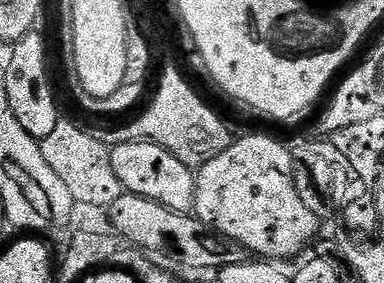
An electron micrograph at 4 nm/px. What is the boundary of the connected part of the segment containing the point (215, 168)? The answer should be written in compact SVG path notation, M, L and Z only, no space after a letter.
M263 133L240 136L232 140L228 149L221 151L209 163L199 166L195 173L194 216L210 225L216 233L241 243L248 254L259 259L276 263L286 262L286 257L295 257L315 237L321 225L320 218L305 207L297 187L293 183L293 163L290 148L282 145L275 137L266 137Z

